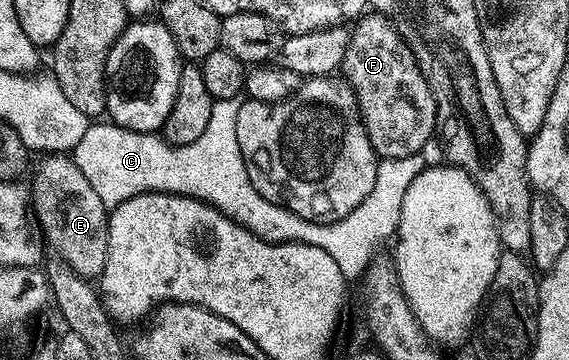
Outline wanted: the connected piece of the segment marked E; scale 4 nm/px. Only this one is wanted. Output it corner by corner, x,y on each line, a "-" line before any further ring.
50,154
38,168
38,173
34,176
34,184
38,187
38,220
41,235
45,243
54,247
53,255
57,259
68,262
76,274
87,278
101,277
104,266
108,262
108,209
104,202
100,202
100,197
96,195
96,190
80,174
80,166
66,154

